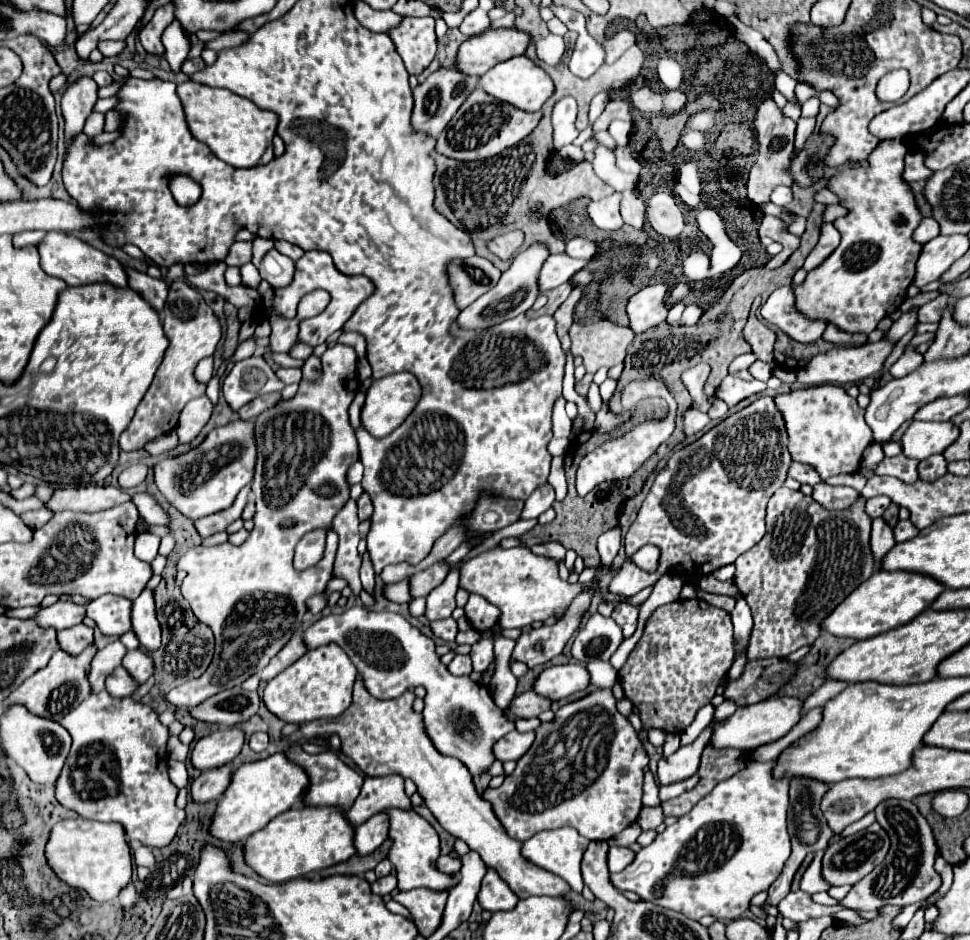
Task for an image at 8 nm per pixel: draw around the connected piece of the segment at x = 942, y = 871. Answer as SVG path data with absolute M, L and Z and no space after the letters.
M937 857L937 861L935 861L935 871L941 875L943 885L941 885L941 889L939 889L935 895L929 897L929 905L933 905L937 899L941 899L941 895L943 895L945 891L949 891L951 881L953 881L953 867L951 867L947 861L943 861L943 857Z

